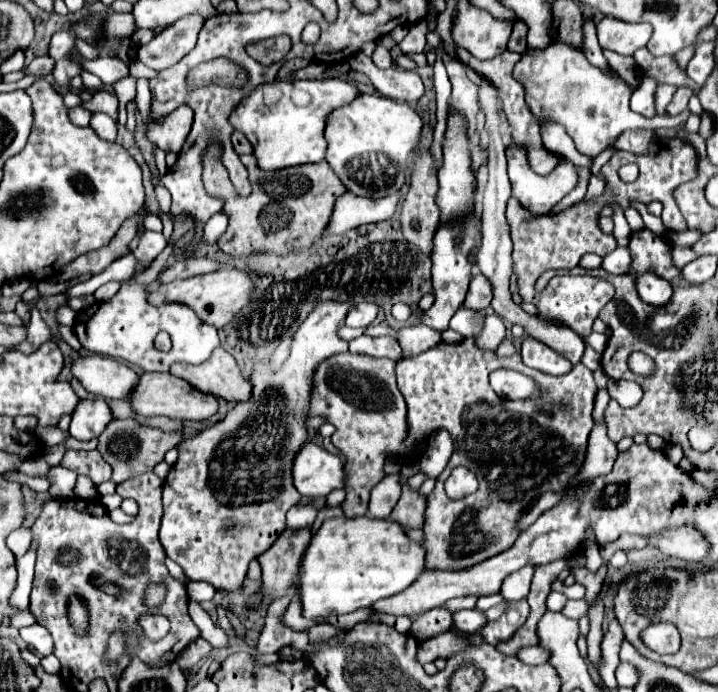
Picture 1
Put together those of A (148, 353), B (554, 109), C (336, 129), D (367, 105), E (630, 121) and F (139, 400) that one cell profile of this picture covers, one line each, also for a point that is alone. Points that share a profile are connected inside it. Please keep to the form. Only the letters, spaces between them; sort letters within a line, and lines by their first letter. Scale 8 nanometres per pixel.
A
B E
C D
F

